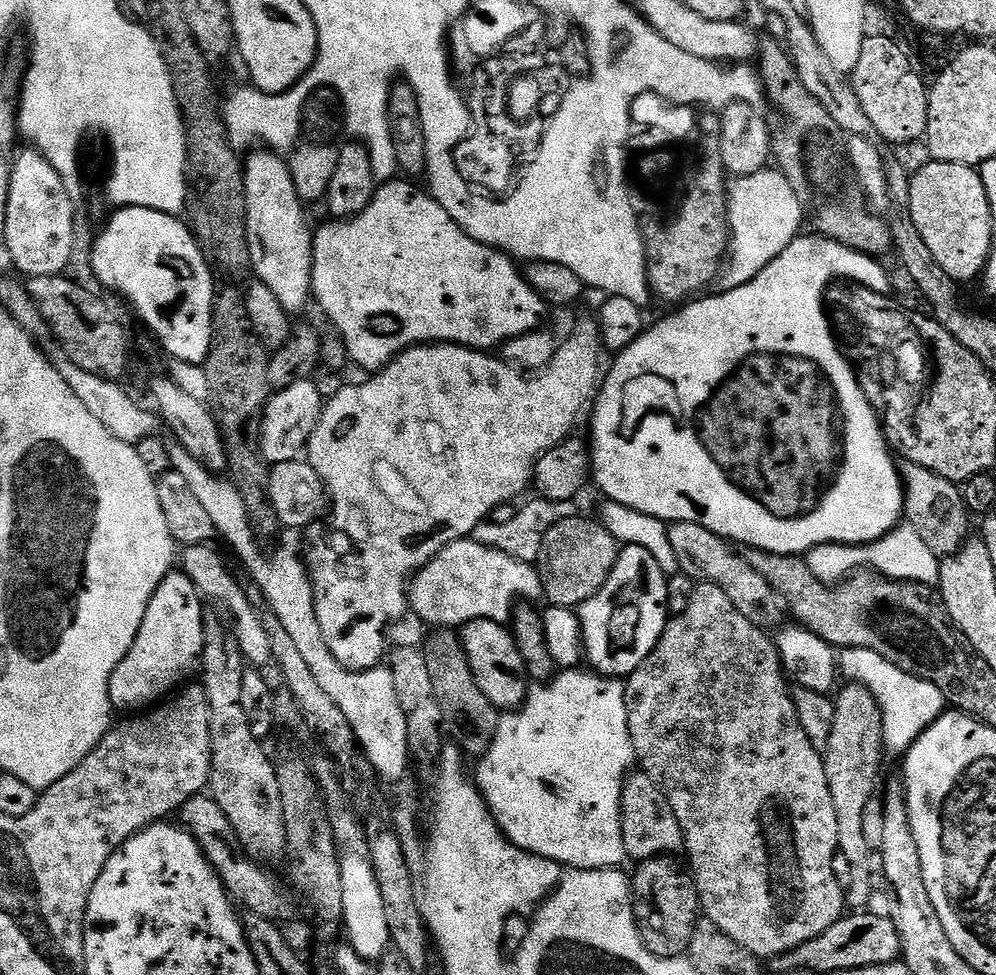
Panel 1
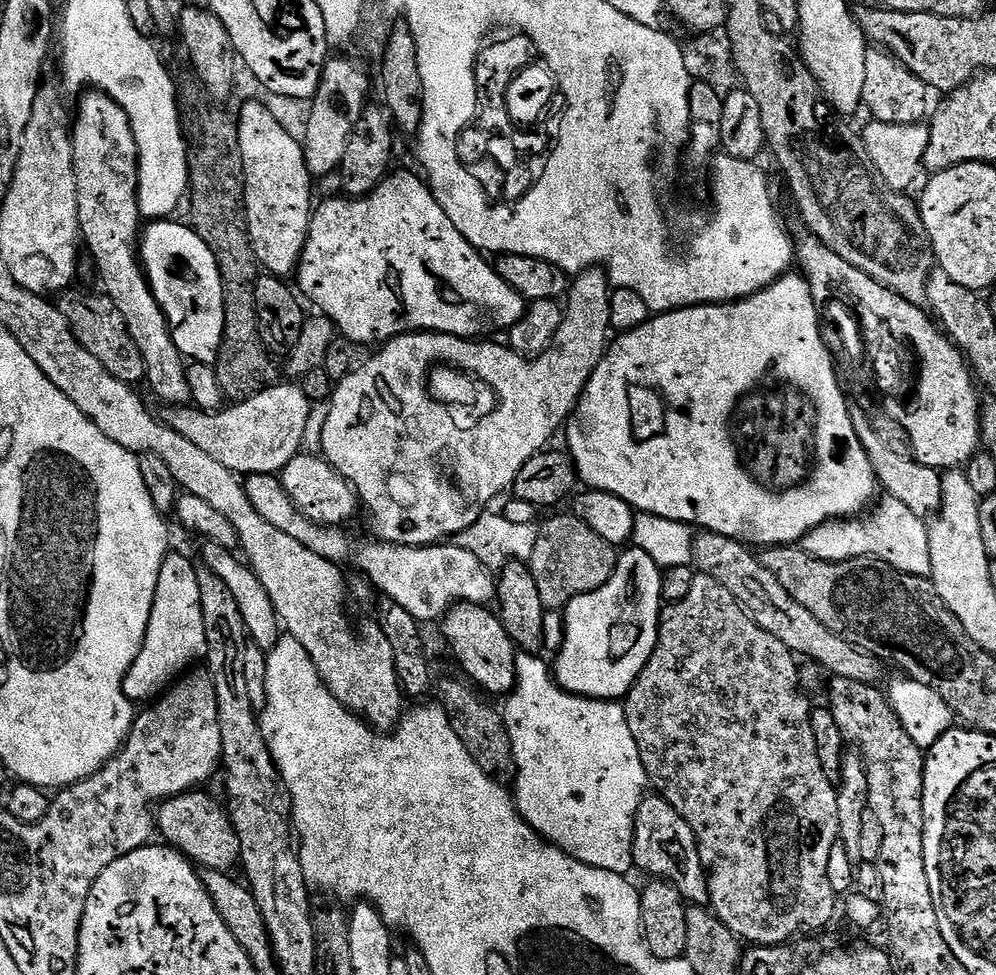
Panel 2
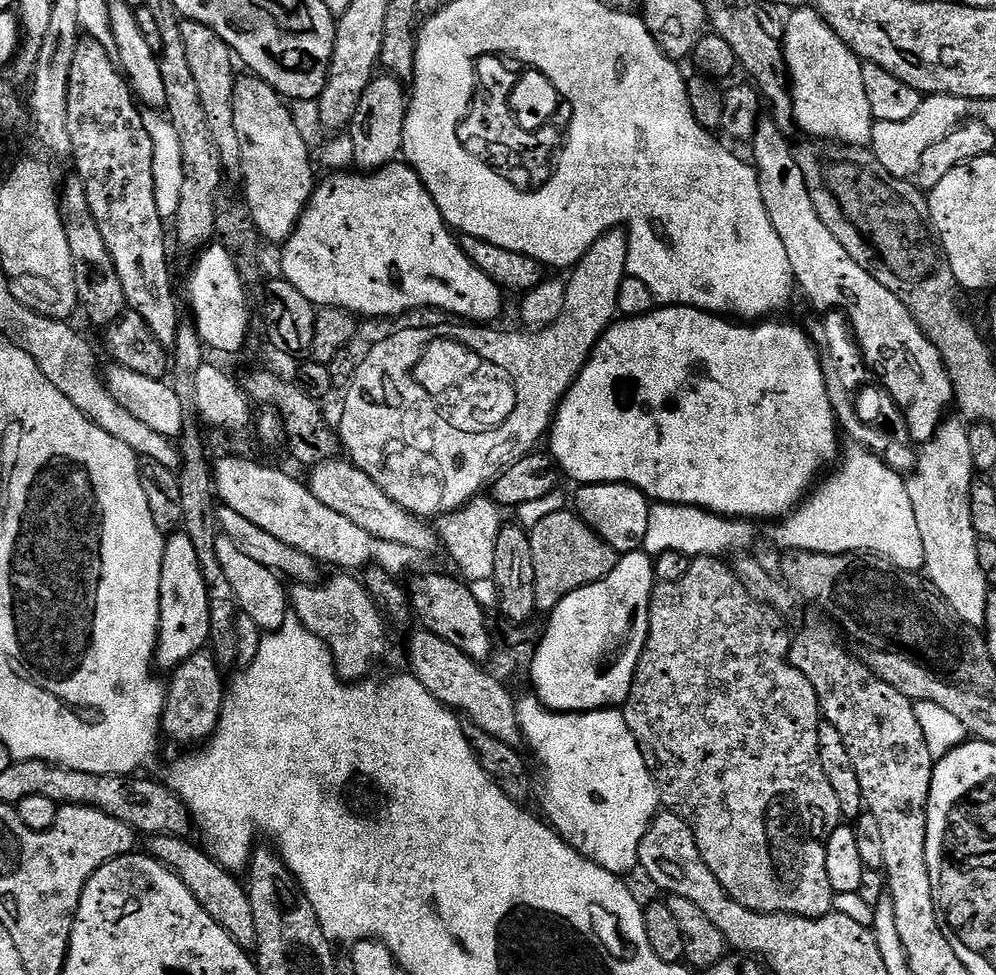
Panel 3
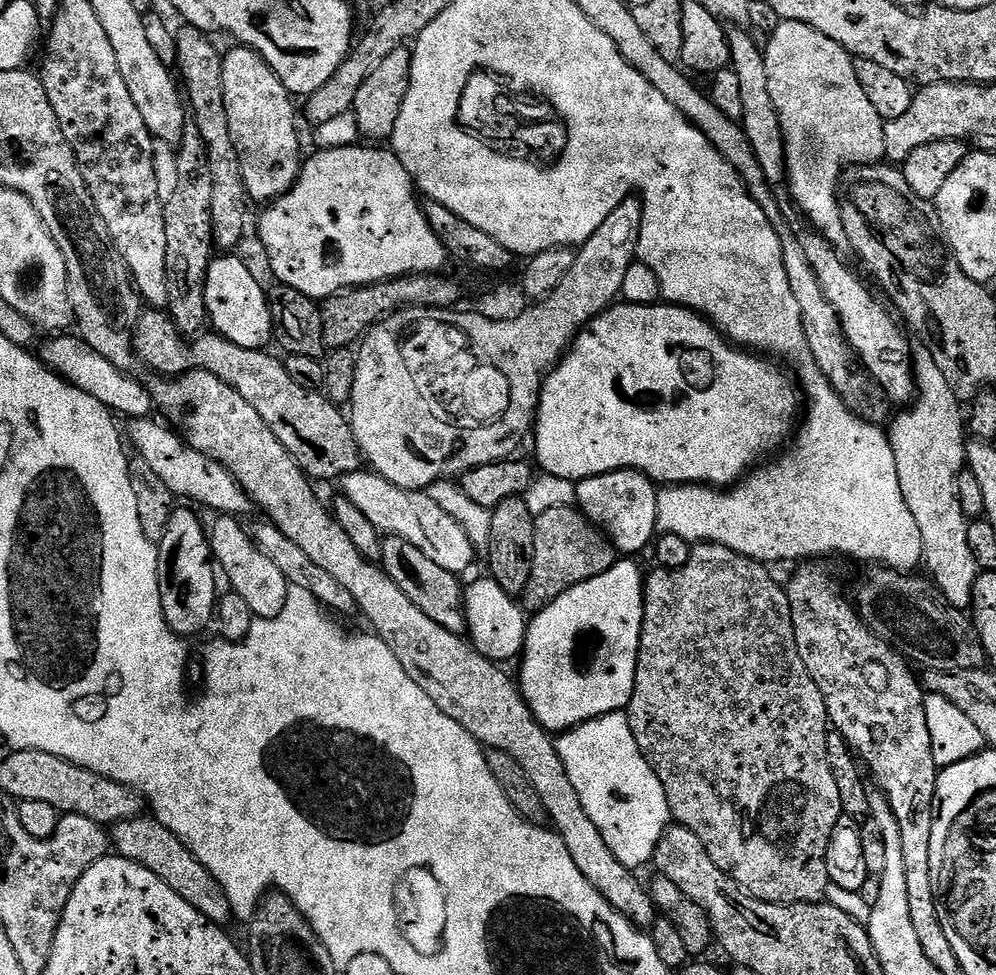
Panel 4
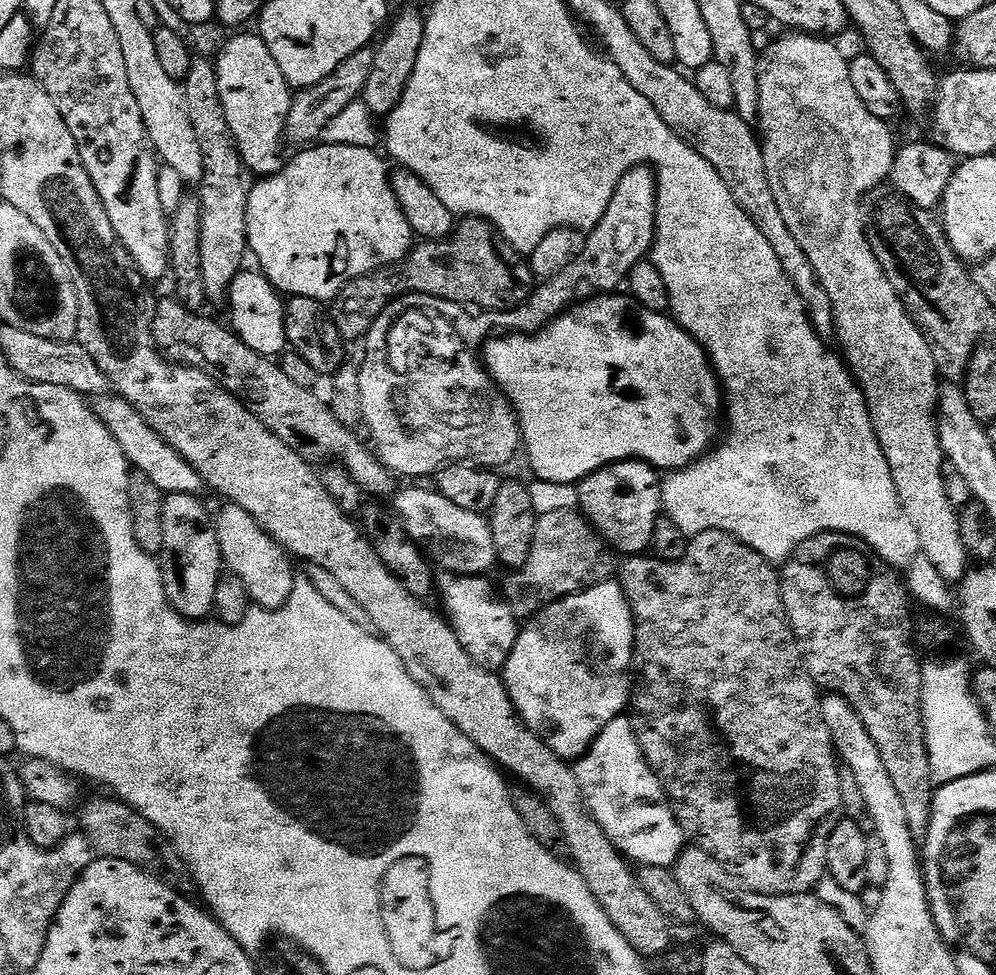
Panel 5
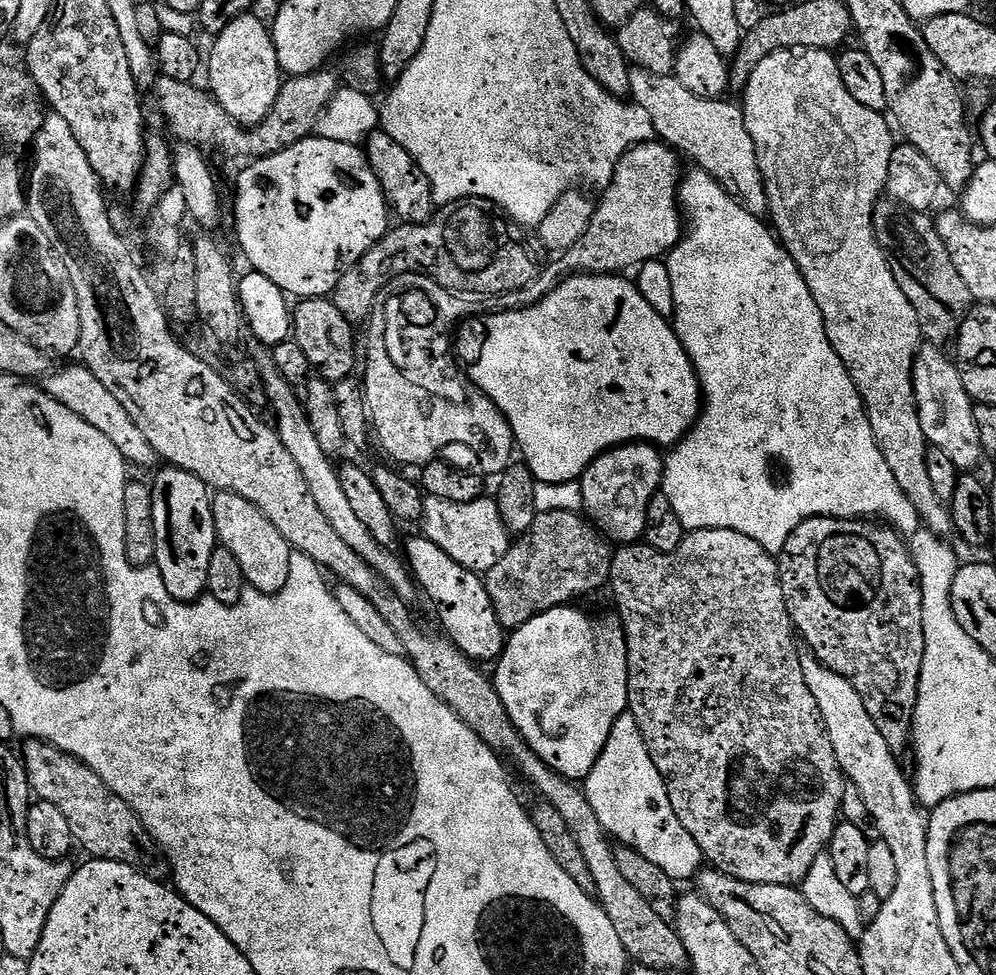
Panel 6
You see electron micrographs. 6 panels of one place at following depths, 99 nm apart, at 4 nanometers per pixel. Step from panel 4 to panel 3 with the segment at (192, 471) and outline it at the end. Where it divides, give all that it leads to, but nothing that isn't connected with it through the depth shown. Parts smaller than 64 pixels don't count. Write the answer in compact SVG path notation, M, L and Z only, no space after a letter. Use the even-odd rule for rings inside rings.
M224 456L220 461L215 461L212 486L223 507L242 514L242 518L254 522L258 530L274 534L278 542L294 546L294 550L321 565L333 564L336 570L363 570L369 564L377 564L390 575L400 578L403 572L411 573L411 568L418 560L417 552L410 546L374 538L374 534L366 534L366 530L350 522L350 518L330 510L330 506L322 506L322 502L314 498L301 479L298 481L287 476L280 468L266 468L254 460L243 460L240 456Z

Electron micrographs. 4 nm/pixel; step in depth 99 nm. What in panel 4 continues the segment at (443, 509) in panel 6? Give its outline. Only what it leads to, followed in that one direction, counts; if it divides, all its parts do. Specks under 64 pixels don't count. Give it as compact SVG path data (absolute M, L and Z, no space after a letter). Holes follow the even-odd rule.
M371 470L351 472L349 476L343 477L343 484L342 494L350 498L350 502L354 502L354 506L358 506L362 514L366 514L366 518L370 518L370 522L379 532L402 538L410 542L410 546L418 546L418 550L422 550L422 554L426 554L430 562L442 566L442 570L464 574L478 559L477 550L471 544L466 531L432 498L428 498L424 490L411 492L399 488Z

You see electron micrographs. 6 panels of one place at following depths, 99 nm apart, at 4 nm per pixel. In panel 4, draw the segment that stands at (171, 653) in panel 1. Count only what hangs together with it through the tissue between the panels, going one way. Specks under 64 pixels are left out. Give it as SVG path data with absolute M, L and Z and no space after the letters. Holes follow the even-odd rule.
M188 506L175 509L170 518L170 524L166 528L166 534L158 545L162 610L168 625L181 638L198 635L208 623L213 623L217 615L216 576L218 580L218 572L213 564L210 532L206 524L203 524L191 510L193 511Z

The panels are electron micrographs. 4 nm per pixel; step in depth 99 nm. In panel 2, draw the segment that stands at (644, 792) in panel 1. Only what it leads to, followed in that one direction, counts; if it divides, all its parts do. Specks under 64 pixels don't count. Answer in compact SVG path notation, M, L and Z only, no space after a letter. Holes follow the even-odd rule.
M659 794L645 795L636 810L634 838L632 839L632 863L637 869L649 872L649 877L673 884L692 906L708 904L708 876L704 873L702 858L698 854L698 842L694 830L686 826L686 818L670 806Z

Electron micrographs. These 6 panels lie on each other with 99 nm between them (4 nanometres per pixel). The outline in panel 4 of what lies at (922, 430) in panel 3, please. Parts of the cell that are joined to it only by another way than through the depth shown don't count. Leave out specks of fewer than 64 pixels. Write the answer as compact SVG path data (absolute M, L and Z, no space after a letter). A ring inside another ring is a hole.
M734 28L729 31L728 46L731 52L731 67L738 83L741 85L742 95L742 125L745 136L757 156L762 173L772 186L783 185L786 180L784 171L784 139L782 128L778 122L778 112L774 110L774 104L770 99L769 79L766 78L765 60L760 46L756 46L753 38L742 28ZM807 231L799 233L798 236L803 253L806 254L807 261L813 267L814 274L817 275L829 304L837 311L849 346L855 350L869 374L881 384L893 405L911 405L918 389L914 371L914 348L913 345L908 345L909 333L900 332L901 325L897 317L891 311L888 313L872 297L871 290L844 265L844 260L836 253L839 251L834 245L824 239L819 232Z

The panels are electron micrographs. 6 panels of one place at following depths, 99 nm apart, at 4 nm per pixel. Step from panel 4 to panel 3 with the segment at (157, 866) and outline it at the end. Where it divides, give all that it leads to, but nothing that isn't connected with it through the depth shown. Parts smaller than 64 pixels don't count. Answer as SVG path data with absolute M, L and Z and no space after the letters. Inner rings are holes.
M154 836L147 841L147 855L156 859L159 864L165 864L184 885L194 894L198 906L230 934L230 938L238 947L252 954L256 950L256 931L254 930L254 906L250 906L248 889L240 884L235 875L223 868L215 858L208 855L203 847L194 845L189 839L180 836Z

